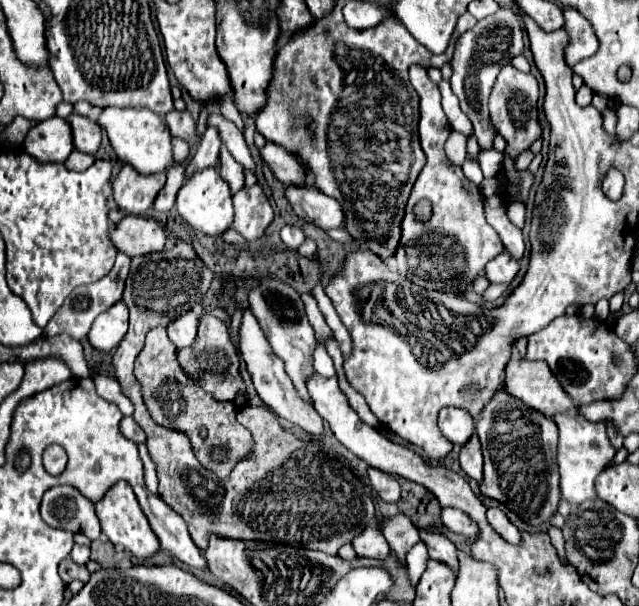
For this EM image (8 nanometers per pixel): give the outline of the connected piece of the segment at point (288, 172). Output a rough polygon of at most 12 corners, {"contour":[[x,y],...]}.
{"contour":[[266,142],[260,156],[282,184],[304,184],[290,152]]}

